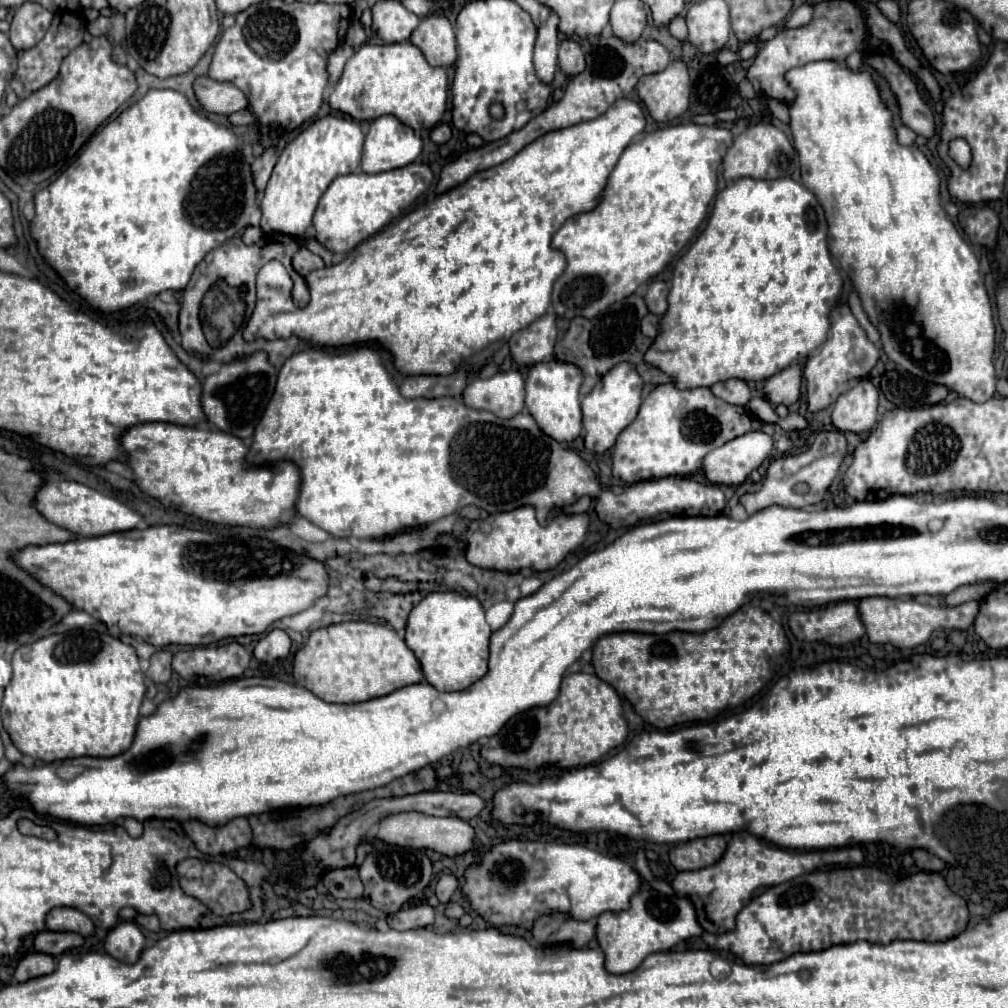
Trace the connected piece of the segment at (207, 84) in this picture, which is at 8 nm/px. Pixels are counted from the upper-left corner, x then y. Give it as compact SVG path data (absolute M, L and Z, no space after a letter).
M199 76L193 82L193 90L205 112L229 116L247 108L245 94L229 82L217 82L209 76Z

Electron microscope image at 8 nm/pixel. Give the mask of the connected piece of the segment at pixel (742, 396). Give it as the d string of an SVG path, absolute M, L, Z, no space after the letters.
M727 380L727 382L719 382L719 384L713 384L711 386L711 392L729 402L729 404L737 404L737 406L745 406L751 398L751 392L749 392L749 386L743 382L743 380Z

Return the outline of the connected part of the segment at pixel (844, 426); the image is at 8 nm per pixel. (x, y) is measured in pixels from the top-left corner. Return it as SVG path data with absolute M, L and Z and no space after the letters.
M861 380L855 388L841 394L833 406L833 426L841 432L869 432L877 422L879 394L869 380Z

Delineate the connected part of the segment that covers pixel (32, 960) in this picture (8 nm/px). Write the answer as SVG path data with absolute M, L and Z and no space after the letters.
M33 952L29 956L25 956L17 970L15 970L15 980L17 982L27 982L31 978L39 978L39 976L47 976L55 970L55 958L53 956L45 956L39 952Z

